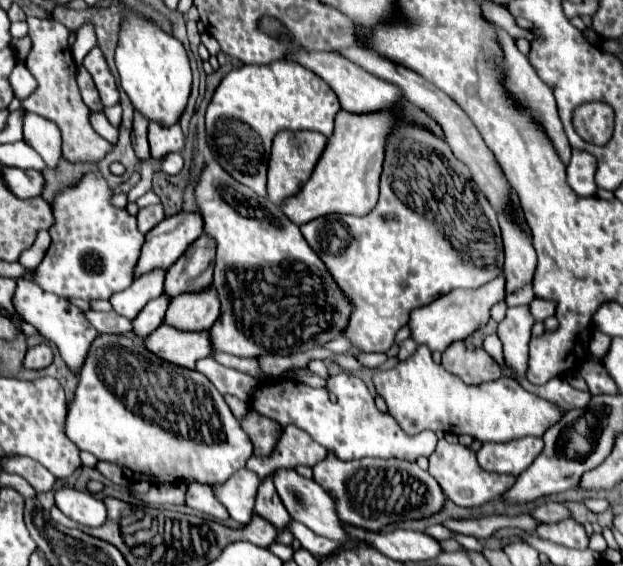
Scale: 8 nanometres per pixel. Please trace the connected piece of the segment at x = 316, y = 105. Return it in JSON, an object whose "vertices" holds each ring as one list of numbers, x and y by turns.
{"vertices":[[278,60,266,66,250,66,244,64,240,68,232,68,220,86,214,92,214,100,210,100,206,110,206,134,210,140,210,148,214,158,220,162,220,166,234,176,238,182,246,184,260,196,266,194,266,164,270,158,270,146,272,138,278,130,316,130,324,136,330,136,334,130,334,116,340,110,338,98,332,92,332,88,320,80,314,72,306,70,304,66,296,62]]}

